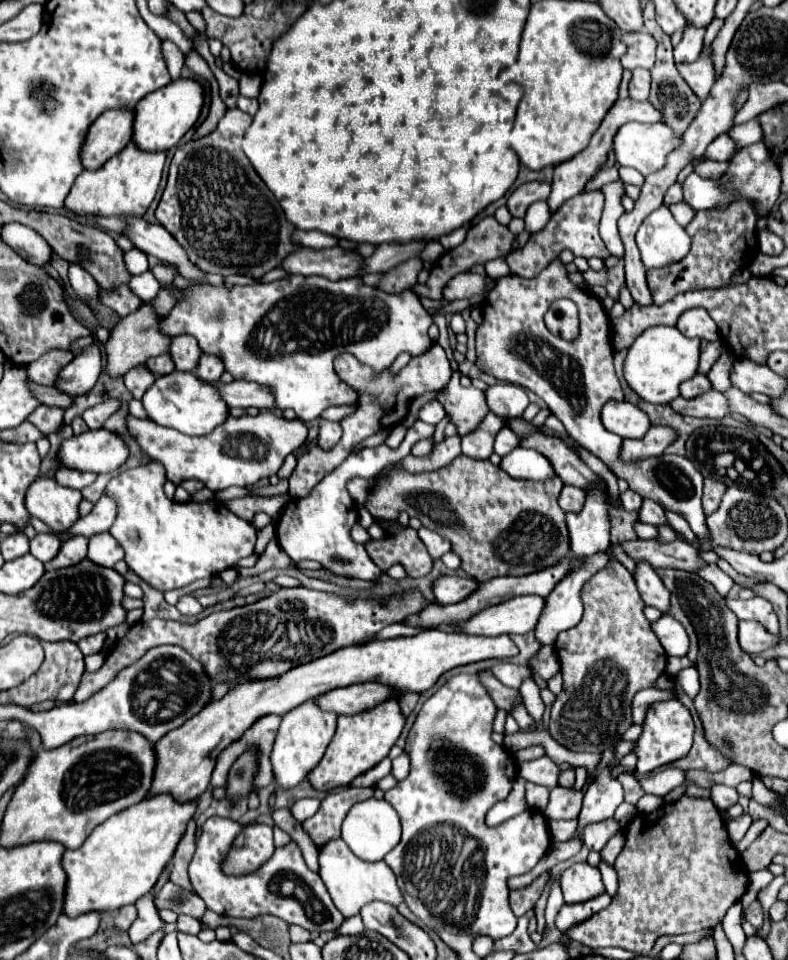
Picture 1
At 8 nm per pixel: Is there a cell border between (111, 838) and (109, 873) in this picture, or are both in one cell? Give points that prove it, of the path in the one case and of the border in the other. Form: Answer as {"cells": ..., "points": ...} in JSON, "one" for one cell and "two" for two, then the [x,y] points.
{"cells":"one","points":[[101,856]]}

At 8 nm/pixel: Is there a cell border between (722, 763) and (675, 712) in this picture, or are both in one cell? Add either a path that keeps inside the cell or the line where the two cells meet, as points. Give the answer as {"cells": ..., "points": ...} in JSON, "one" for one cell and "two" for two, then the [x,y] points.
{"cells":"two","points":[[671,765],[673,761],[682,759],[689,754],[695,733],[695,723],[689,709],[677,699]]}

